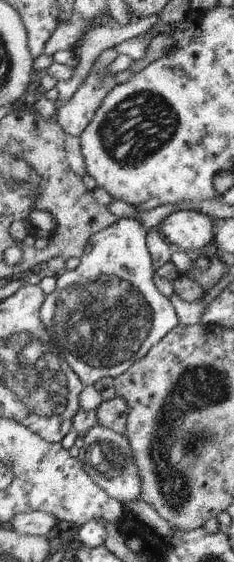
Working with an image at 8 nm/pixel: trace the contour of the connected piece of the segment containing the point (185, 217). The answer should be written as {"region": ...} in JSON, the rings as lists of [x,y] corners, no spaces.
{"region":[[[195,210],[172,212],[160,223],[163,238],[173,249],[191,251],[213,242],[213,218]]]}

